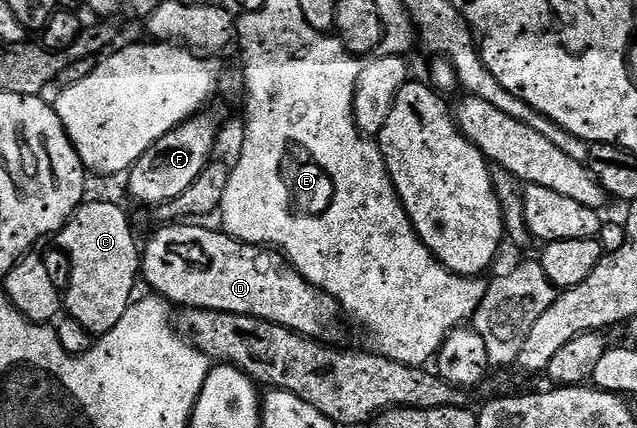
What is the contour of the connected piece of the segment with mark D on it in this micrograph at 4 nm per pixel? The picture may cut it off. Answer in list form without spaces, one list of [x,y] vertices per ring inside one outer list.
[[[194,225],[159,226],[159,231],[144,243],[140,255],[140,275],[153,294],[161,295],[172,305],[179,303],[182,309],[251,315],[307,335],[310,339],[329,340],[329,335],[338,327],[338,302],[328,292],[313,287],[281,251],[257,243],[241,243],[222,229],[209,231],[206,227],[190,226]]]

